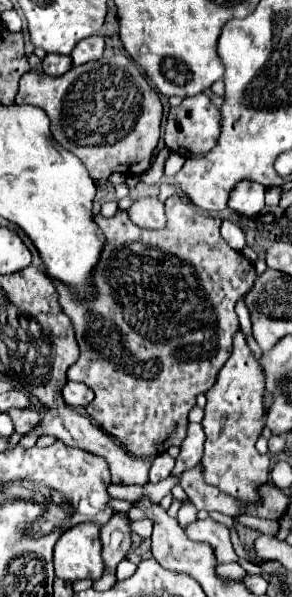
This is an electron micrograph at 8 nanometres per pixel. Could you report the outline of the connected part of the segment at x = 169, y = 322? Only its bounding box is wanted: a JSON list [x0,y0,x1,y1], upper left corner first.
[55,194,255,458]

